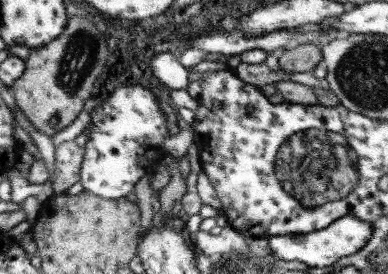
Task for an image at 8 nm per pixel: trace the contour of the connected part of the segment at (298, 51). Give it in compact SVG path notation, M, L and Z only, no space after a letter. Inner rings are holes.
M296 45L277 52L278 66L287 73L312 71L321 60L321 50L315 45Z

